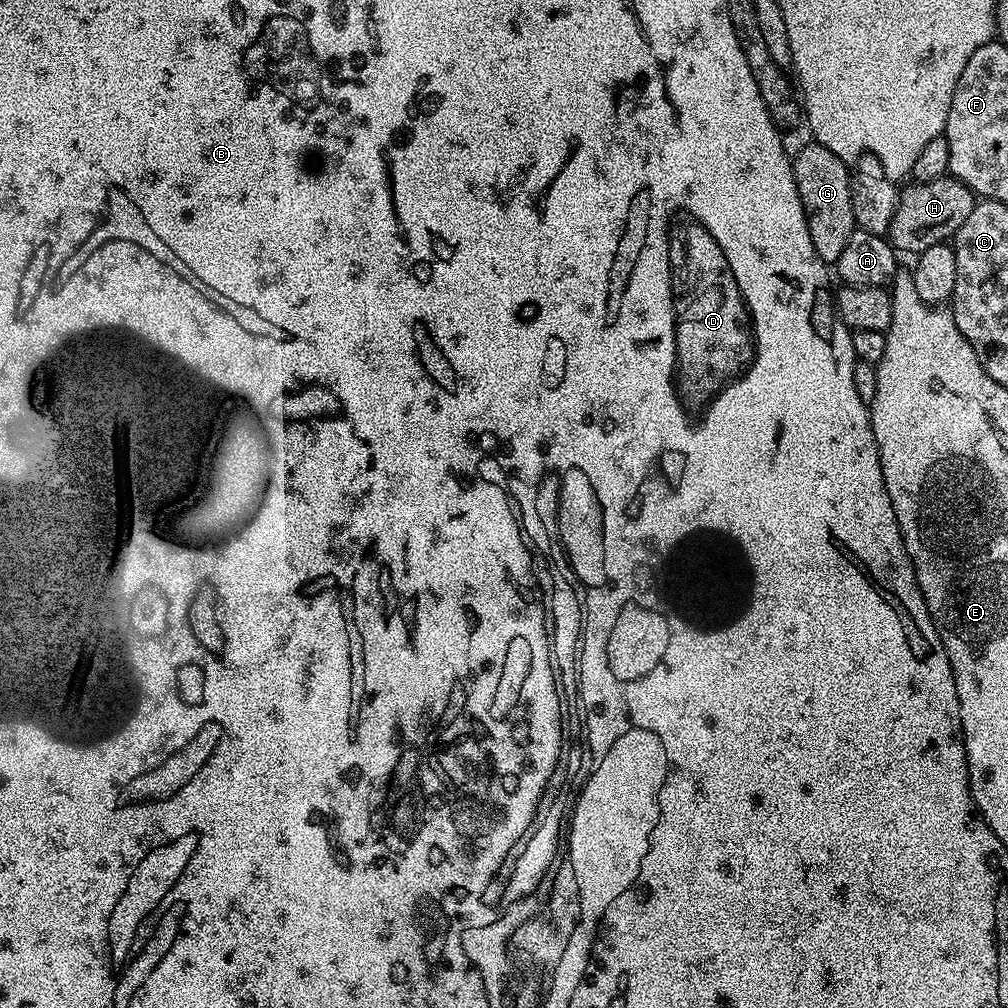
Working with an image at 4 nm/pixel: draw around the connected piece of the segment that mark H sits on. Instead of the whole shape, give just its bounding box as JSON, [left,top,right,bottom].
[886,175,978,254]

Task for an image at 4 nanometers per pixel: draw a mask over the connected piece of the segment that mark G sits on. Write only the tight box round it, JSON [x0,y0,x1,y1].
[791,142,857,266]

